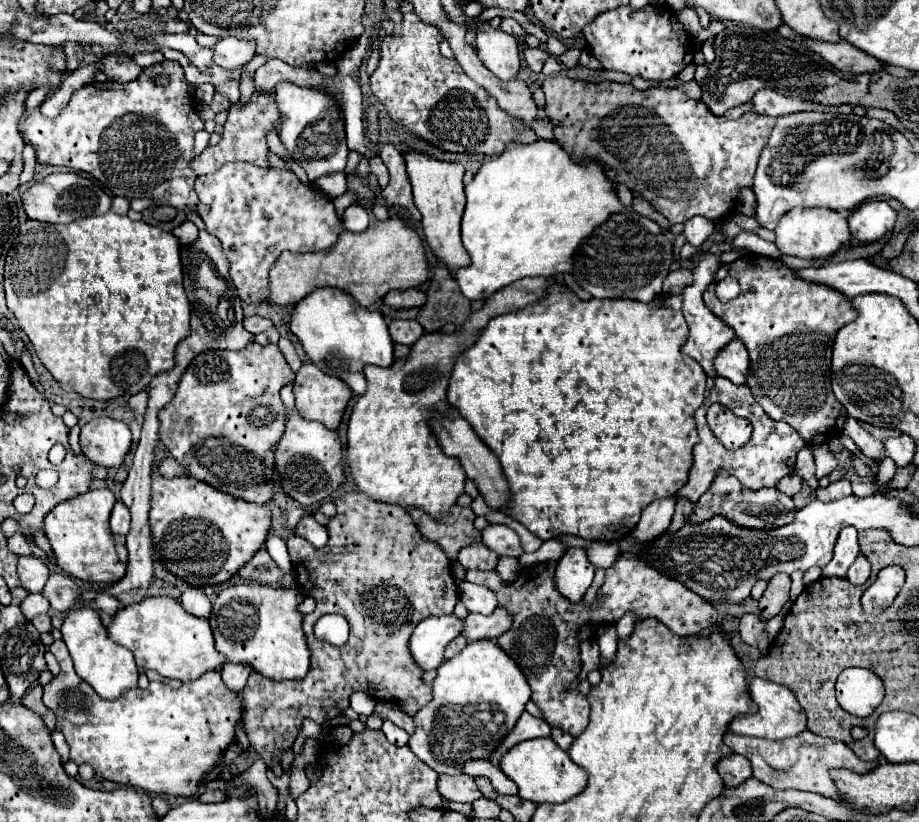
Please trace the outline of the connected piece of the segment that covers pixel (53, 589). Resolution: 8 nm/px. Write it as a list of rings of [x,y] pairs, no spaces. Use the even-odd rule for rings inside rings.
[[[52,572],[42,594],[50,600],[50,606],[56,612],[70,612],[80,596],[78,586],[70,576],[64,576],[64,572]]]

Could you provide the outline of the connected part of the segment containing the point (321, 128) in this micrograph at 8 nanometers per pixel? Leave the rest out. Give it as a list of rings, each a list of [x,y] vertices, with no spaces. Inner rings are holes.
[[[282,82],[276,86],[276,106],[280,110],[280,122],[276,126],[278,136],[290,156],[306,170],[308,180],[314,182],[320,176],[332,172],[344,172],[348,160],[346,134],[344,134],[344,118],[342,110],[334,98],[324,92],[314,92],[310,88],[300,88],[290,82]]]

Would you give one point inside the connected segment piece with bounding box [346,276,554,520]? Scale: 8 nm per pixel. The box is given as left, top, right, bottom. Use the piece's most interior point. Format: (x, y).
(394, 458)

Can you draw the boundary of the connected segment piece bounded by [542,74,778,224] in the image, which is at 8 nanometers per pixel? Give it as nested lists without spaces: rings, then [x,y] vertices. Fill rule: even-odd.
[[[548,76],[542,82],[546,94],[546,116],[554,126],[556,142],[568,152],[574,162],[584,162],[586,156],[604,170],[616,172],[616,184],[626,184],[632,192],[642,196],[656,212],[668,218],[670,224],[686,222],[692,216],[704,216],[708,220],[724,220],[738,200],[742,188],[752,188],[752,176],[764,144],[768,144],[770,132],[778,118],[758,112],[746,112],[738,120],[716,118],[704,102],[688,98],[678,88],[648,88],[636,90],[616,82],[586,82],[572,80],[568,76]]]

